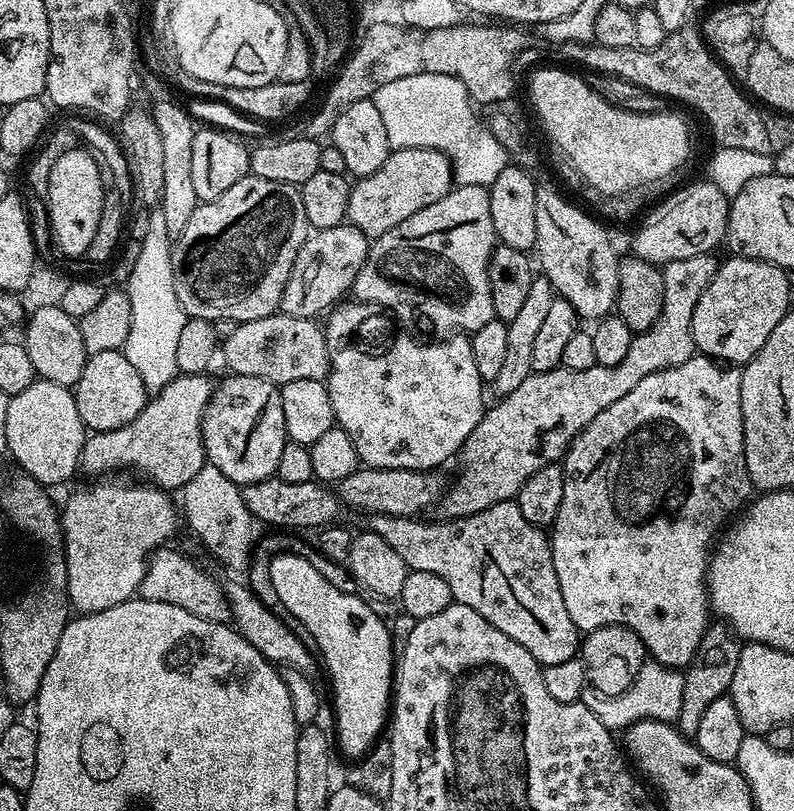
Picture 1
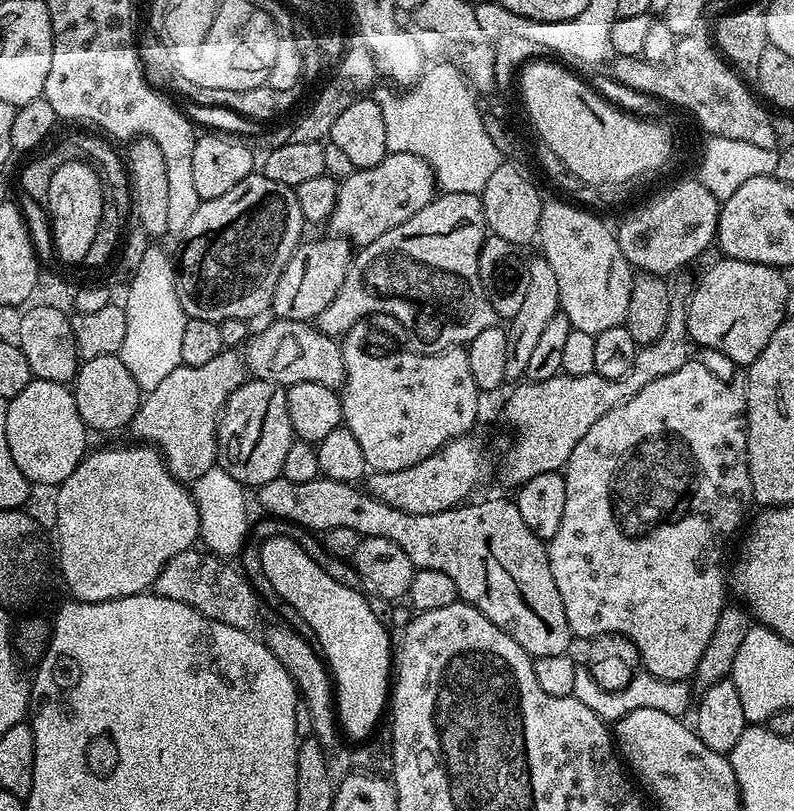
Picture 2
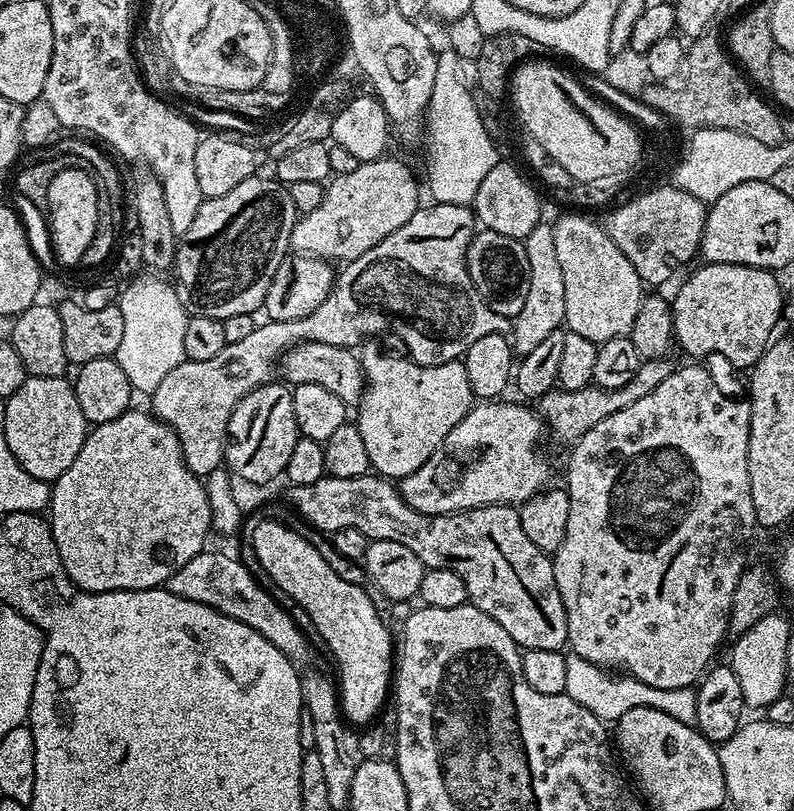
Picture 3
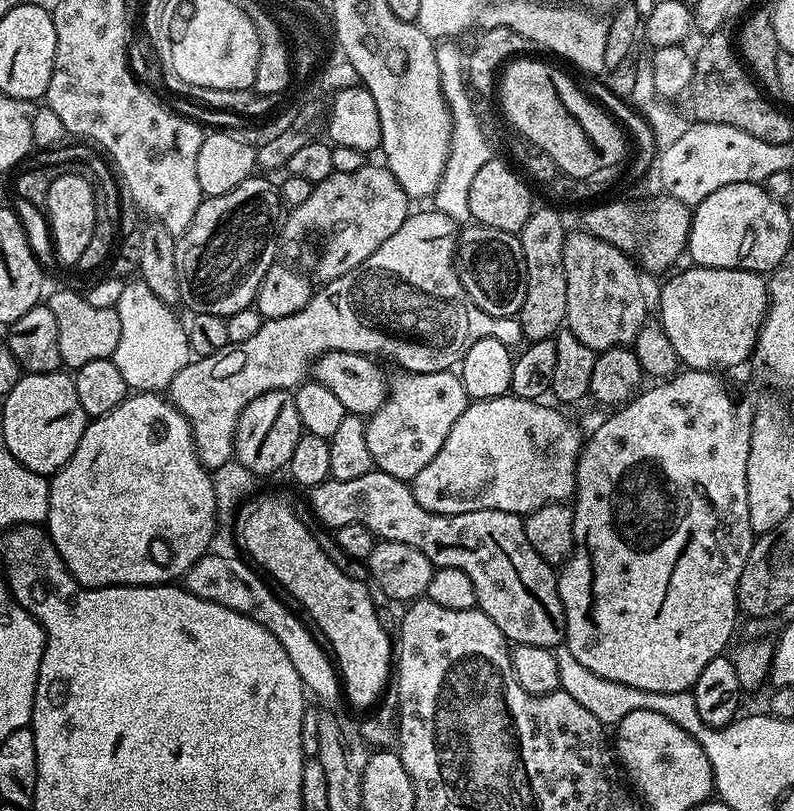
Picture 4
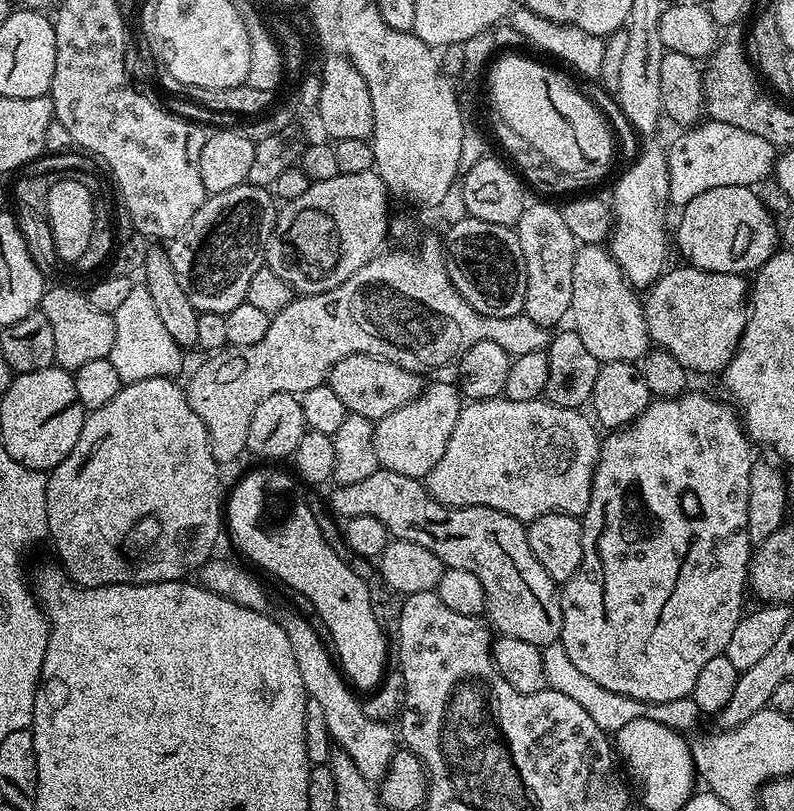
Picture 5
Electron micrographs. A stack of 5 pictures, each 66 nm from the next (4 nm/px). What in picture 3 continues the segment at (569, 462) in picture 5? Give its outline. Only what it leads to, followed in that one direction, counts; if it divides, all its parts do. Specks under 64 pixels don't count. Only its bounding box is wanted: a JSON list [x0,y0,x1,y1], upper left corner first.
[398,403,549,516]

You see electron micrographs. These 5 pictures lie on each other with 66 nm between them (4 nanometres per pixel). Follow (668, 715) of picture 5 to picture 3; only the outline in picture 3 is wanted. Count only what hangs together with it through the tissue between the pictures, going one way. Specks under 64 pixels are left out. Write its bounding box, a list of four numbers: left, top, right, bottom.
[566,654,681,722]

